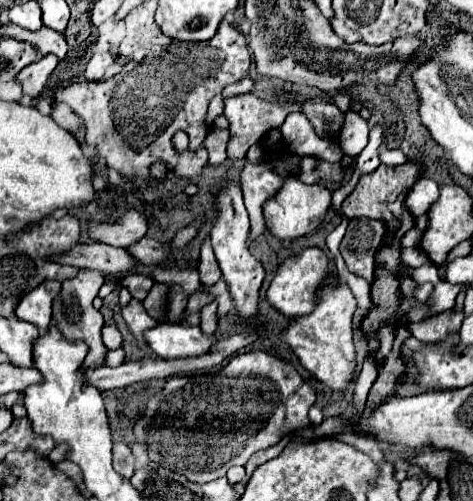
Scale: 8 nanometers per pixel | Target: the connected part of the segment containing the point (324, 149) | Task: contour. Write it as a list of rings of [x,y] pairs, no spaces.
[[[291,112],[281,126],[281,134],[285,138],[285,144],[293,148],[297,154],[303,154],[303,156],[315,154],[333,164],[343,158],[341,146],[337,142],[331,142],[331,140],[327,142],[319,138],[303,112]]]

